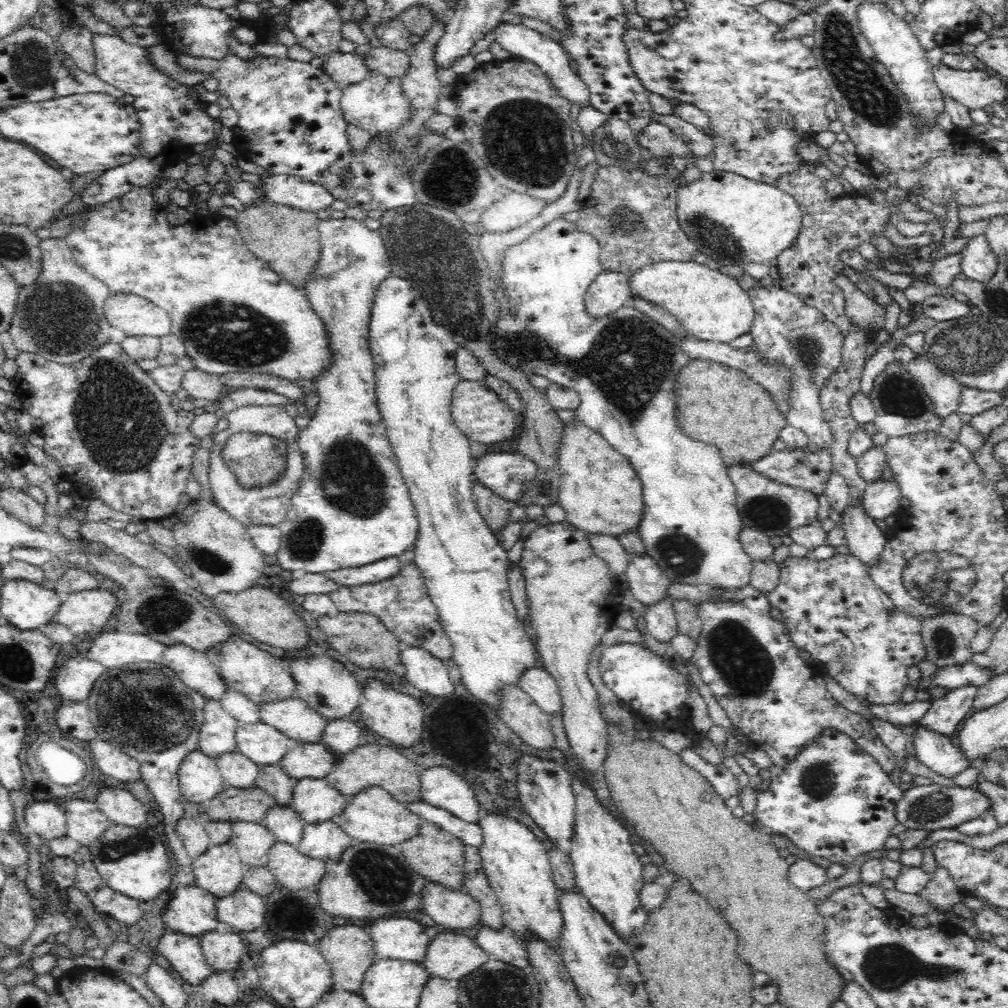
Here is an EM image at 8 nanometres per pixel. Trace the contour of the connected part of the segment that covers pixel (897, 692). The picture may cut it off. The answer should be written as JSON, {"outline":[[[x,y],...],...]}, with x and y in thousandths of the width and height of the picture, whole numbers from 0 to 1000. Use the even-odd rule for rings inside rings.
{"outline":[[[843,550],[827,551],[820,556],[803,556],[800,553],[790,554],[784,552],[784,554],[780,554],[780,556],[773,561],[773,563],[775,564],[775,567],[772,581],[770,581],[766,587],[763,587],[761,592],[765,601],[772,603],[776,608],[775,616],[783,626],[788,641],[791,644],[796,643],[796,645],[804,647],[805,652],[810,657],[818,659],[821,669],[828,673],[835,683],[838,683],[848,690],[855,690],[867,698],[896,696],[895,692],[901,690],[897,683],[903,679],[903,676],[901,675],[901,663],[903,663],[903,661],[909,661],[910,659],[913,659],[917,653],[919,654],[919,642],[917,642],[914,631],[915,619],[913,618],[913,614],[899,609],[895,605],[891,605],[891,603],[885,599],[883,592],[881,592],[876,585],[873,585],[873,582],[869,581],[867,574],[862,569],[862,563]]]}

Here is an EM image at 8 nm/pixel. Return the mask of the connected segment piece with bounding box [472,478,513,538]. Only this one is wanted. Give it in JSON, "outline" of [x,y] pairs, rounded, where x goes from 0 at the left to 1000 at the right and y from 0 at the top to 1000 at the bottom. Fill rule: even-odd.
{"outline":[[[472,474],[468,479],[468,497],[493,534],[498,530],[498,524],[502,524],[502,520],[506,518],[504,512],[509,500],[482,485]]]}

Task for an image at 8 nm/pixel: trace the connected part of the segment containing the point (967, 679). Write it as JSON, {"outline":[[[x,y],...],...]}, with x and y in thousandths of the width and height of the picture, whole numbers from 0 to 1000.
{"outline":[[[960,656],[953,660],[931,664],[926,671],[925,681],[936,681],[940,685],[952,683],[952,681],[962,681],[962,679],[972,682],[987,672],[984,667],[974,664],[965,656]]]}

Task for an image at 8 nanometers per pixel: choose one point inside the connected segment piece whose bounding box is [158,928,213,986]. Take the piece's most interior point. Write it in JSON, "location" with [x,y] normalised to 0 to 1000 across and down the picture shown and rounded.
{"location":[183,945]}

